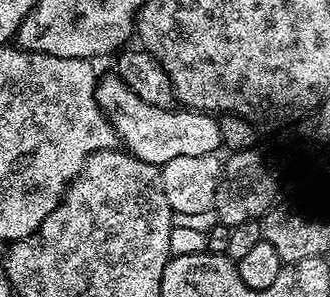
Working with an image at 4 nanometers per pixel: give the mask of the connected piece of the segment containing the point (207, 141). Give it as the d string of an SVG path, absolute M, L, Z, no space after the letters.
M102 75L97 82L97 104L105 113L105 117L113 123L113 128L118 137L123 141L124 147L135 158L148 164L158 166L171 162L171 158L195 158L203 154L214 154L222 147L218 117L205 110L181 110L176 112L176 107L161 108L157 104L148 104L133 92L120 75Z

